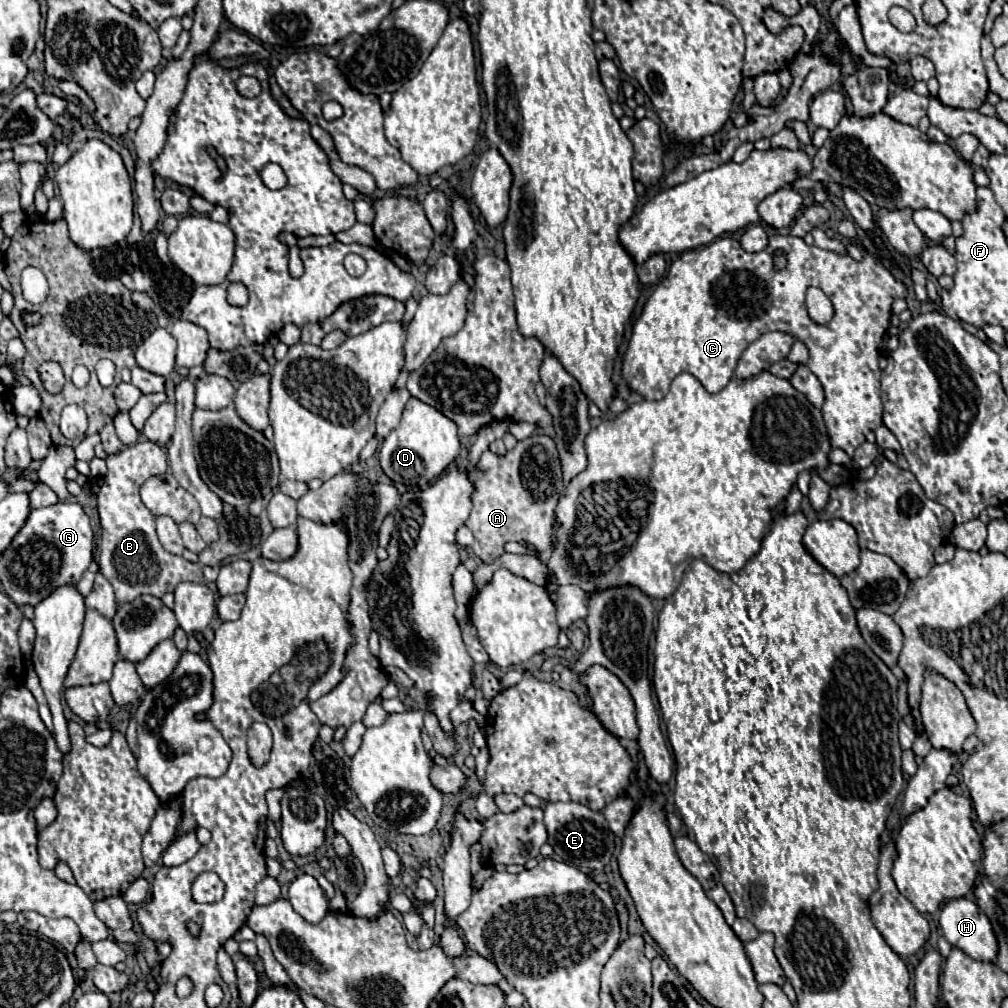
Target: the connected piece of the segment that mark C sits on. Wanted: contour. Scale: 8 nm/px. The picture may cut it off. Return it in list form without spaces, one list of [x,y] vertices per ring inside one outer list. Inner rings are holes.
[[[770,236],[768,246],[762,252],[748,254],[736,240],[718,238],[708,246],[682,252],[678,260],[672,262],[668,276],[648,298],[640,318],[634,324],[634,332],[622,364],[622,374],[630,388],[642,394],[646,400],[664,398],[668,394],[670,382],[680,372],[696,376],[708,392],[720,392],[732,380],[740,354],[754,340],[772,330],[788,332],[796,340],[802,340],[810,350],[810,370],[824,388],[822,416],[832,446],[842,448],[848,456],[854,456],[854,450],[866,440],[866,434],[882,424],[878,348],[890,326],[892,300],[896,296],[904,298],[906,288],[870,254],[866,254],[862,262],[856,262],[850,256],[840,256],[816,246],[808,246],[802,238],[794,236]],[[776,248],[784,250],[788,256],[788,266],[782,270],[774,270],[772,266],[772,254]],[[810,286],[822,288],[834,304],[834,318],[826,326],[814,324],[806,312],[804,294]]]

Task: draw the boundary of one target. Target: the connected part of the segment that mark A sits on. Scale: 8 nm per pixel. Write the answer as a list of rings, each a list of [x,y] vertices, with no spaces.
[[[532,434],[530,438],[520,440],[516,448],[502,458],[486,450],[478,462],[474,486],[474,504],[466,526],[476,538],[472,550],[484,564],[490,564],[504,554],[504,544],[510,540],[526,540],[538,548],[540,560],[550,558],[554,508],[564,490],[558,450],[550,436]]]

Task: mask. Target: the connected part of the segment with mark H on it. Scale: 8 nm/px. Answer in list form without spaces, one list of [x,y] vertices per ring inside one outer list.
[[[948,900],[940,912],[940,928],[944,938],[970,958],[982,962],[996,960],[996,936],[992,934],[988,916],[972,900]]]

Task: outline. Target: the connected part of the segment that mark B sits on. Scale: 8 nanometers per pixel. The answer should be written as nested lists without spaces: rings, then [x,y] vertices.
[[[140,440],[132,446],[126,446],[126,450],[120,450],[116,454],[108,454],[106,466],[108,466],[108,472],[106,472],[102,488],[98,492],[98,514],[100,514],[100,524],[102,524],[102,546],[100,546],[98,566],[100,566],[102,576],[112,584],[114,594],[116,594],[116,602],[126,604],[142,594],[162,598],[166,592],[174,592],[174,588],[180,582],[200,582],[200,578],[202,578],[200,564],[192,564],[192,562],[184,560],[182,556],[174,556],[162,548],[162,544],[158,542],[158,536],[156,536],[156,528],[154,528],[154,514],[142,504],[140,494],[138,494],[144,480],[148,480],[154,474],[166,472],[166,468],[168,468],[166,452],[150,440]]]

